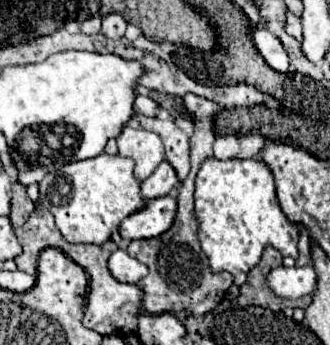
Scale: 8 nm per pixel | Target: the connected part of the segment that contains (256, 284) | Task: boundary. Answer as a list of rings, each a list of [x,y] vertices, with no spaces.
[[[251,271],[249,279],[241,287],[241,295],[239,295],[239,299],[235,299],[235,303],[241,307],[261,305],[261,307],[269,307],[273,311],[279,311],[283,305],[305,309],[311,303],[311,295],[301,297],[297,301],[289,301],[289,299],[281,299],[281,297],[273,295],[273,291],[269,291],[269,287],[265,285],[265,279],[267,279],[267,271]]]

